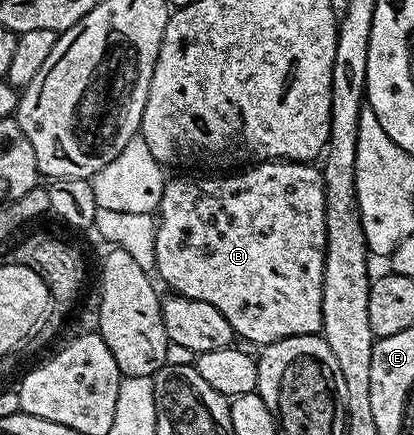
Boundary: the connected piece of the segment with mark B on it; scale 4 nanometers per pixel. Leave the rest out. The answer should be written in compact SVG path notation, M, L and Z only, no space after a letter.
M266 161L244 169L232 172L229 178L169 177L165 181L156 224L155 273L173 295L214 304L230 320L233 335L241 334L248 342L267 344L290 336L320 334L326 256L326 196L321 167L310 162Z

